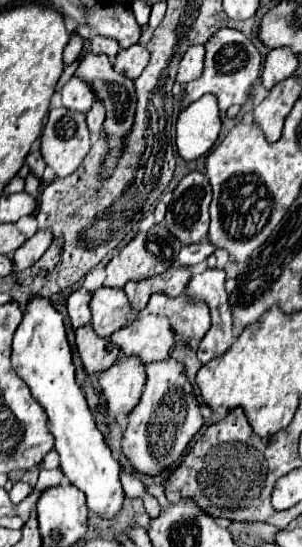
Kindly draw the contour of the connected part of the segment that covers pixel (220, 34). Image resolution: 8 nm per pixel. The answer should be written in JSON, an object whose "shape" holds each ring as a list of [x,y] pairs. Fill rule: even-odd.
{"shape":[[[222,28],[218,30],[206,44],[206,64],[204,64],[204,72],[200,78],[196,78],[194,82],[190,82],[184,88],[184,98],[180,102],[180,110],[184,110],[188,104],[196,102],[198,98],[202,98],[204,94],[214,94],[218,98],[218,106],[222,112],[226,112],[232,104],[244,104],[250,100],[250,92],[254,82],[260,76],[260,66],[262,66],[262,58],[260,52],[256,50],[256,46],[250,42],[250,38],[246,38],[242,32],[232,30],[232,28]]]}

